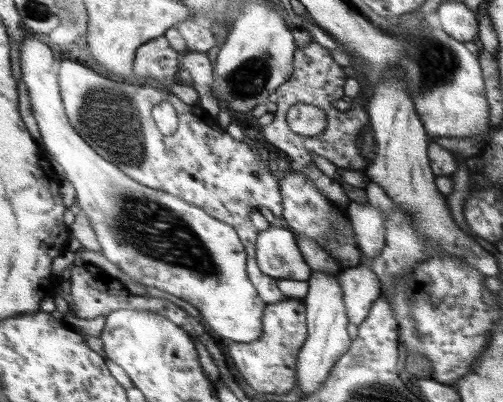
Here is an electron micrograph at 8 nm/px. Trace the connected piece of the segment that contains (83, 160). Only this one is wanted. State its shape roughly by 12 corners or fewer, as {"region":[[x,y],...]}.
{"region":[[58,56],[20,68],[75,205],[125,281],[262,337],[237,231],[102,159],[65,114]]}

